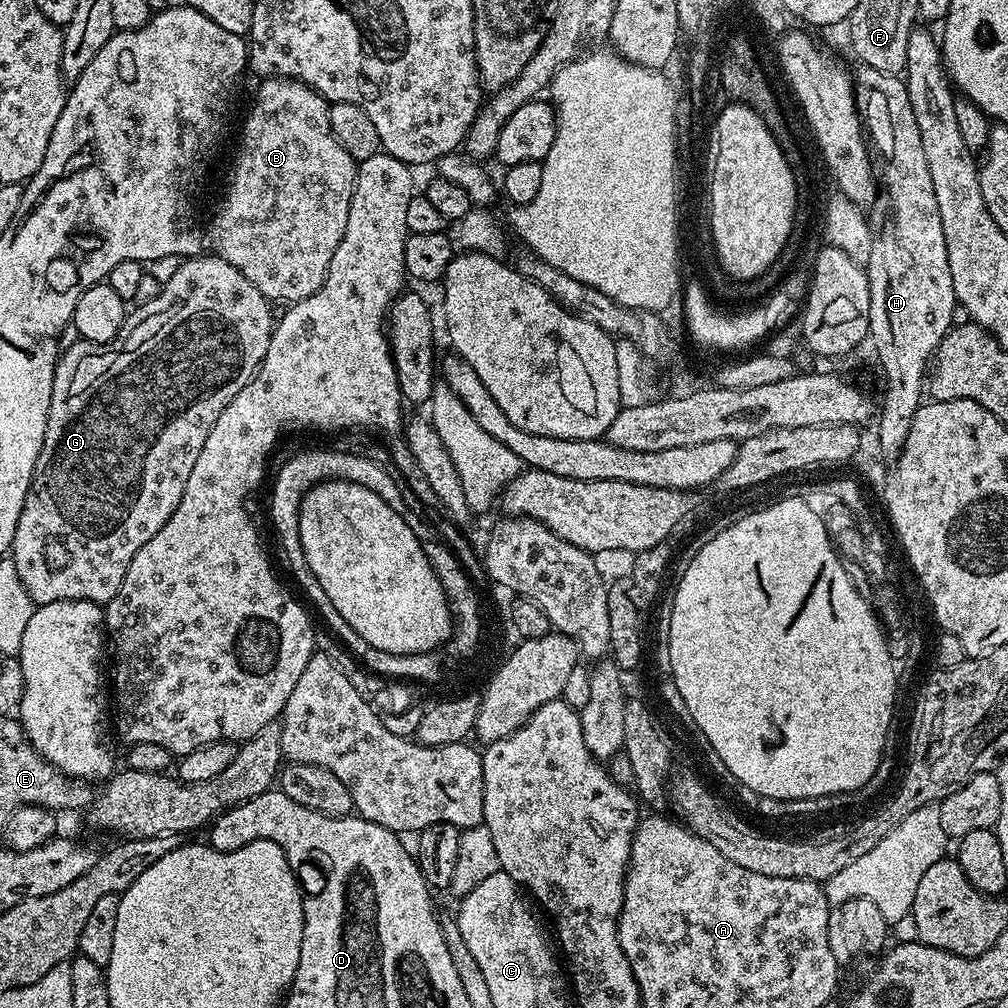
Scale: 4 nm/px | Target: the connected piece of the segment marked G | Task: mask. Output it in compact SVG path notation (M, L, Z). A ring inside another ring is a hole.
M201 254L181 259L178 270L169 281L163 283L158 298L140 307L133 307L124 317L124 324L112 343L94 350L89 340L77 339L61 351L54 370L54 382L50 394L50 410L46 418L46 434L44 445L38 454L38 462L34 466L32 484L28 487L28 496L24 499L22 514L18 514L18 526L14 530L10 558L18 570L18 578L22 578L22 586L30 594L33 605L50 602L66 602L67 600L85 600L101 606L107 606L122 590L122 578L126 578L126 570L130 570L130 562L134 562L134 554L166 526L170 514L178 506L182 498L182 490L186 490L186 478L190 478L190 470L194 470L194 462L198 462L198 454L202 454L202 446L206 446L206 438L210 430L214 430L214 422L218 422L218 414L226 410L230 398L242 390L255 376L260 364L264 361L266 350L270 346L274 327L273 305L267 296L262 295L258 286L246 278L230 262L215 254Z

